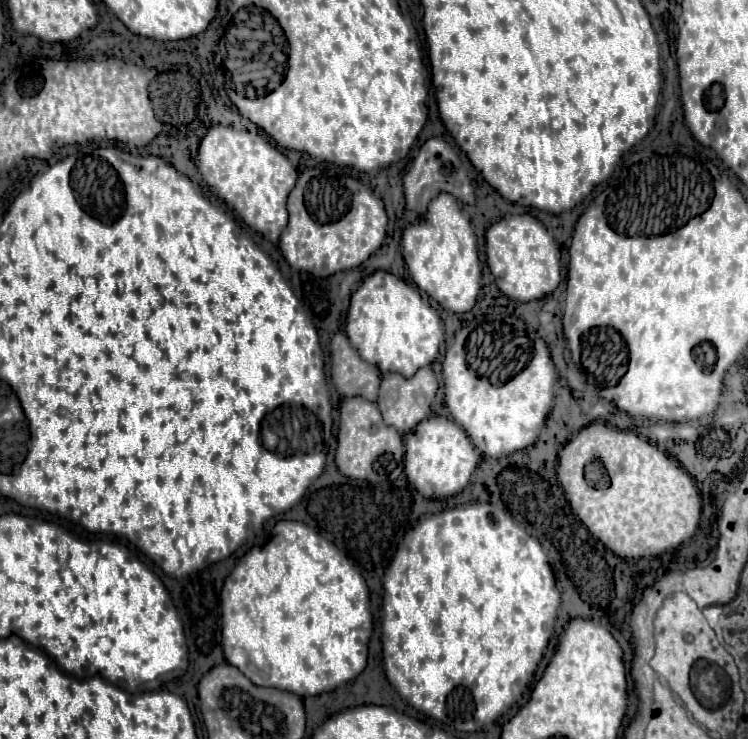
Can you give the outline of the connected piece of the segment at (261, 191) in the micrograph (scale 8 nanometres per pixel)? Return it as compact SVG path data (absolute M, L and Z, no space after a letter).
M213 125L201 139L197 167L207 185L233 207L251 229L265 235L271 243L279 241L279 235L287 225L287 197L297 181L297 169L287 155L259 133Z

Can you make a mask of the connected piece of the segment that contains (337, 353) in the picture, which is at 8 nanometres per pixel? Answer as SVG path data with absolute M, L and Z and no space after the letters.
M343 331L335 333L331 339L331 379L341 397L365 397L367 401L377 399L379 389L379 369L375 365L367 365L355 353L347 335Z

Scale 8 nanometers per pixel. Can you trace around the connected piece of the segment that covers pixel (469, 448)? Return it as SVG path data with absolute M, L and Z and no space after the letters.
M431 415L423 419L411 435L405 435L405 475L423 497L445 499L459 493L469 483L479 461L479 451L451 417Z

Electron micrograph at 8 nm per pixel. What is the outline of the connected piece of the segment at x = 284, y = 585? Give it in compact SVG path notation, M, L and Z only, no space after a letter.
M277 521L273 537L263 547L249 549L237 561L221 589L220 606L223 653L255 685L287 689L307 697L331 691L365 669L367 643L373 631L365 579L351 561L343 561L331 541L301 521Z

